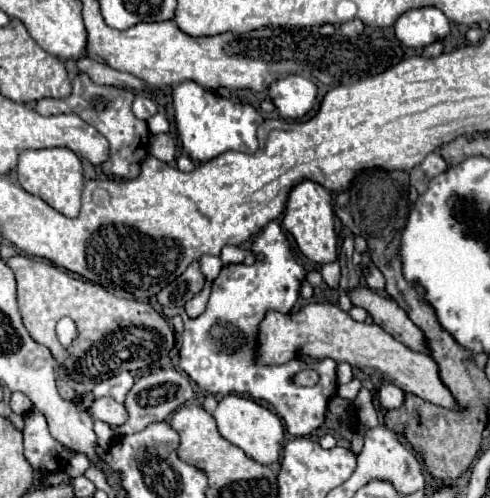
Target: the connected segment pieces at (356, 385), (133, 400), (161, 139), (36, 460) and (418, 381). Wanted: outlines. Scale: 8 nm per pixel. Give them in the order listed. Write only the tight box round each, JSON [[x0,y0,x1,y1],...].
[[338,378,362,402],[114,370,194,436],[150,134,174,162],[24,410,74,474],[256,302,456,408]]

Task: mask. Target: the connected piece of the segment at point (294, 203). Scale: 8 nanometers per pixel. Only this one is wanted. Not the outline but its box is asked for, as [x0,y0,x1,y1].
[282,180,338,264]

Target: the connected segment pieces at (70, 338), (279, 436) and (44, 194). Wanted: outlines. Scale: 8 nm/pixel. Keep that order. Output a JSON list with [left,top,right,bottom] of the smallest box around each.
[[56,318,78,348],[214,394,284,464],[18,148,84,218]]

